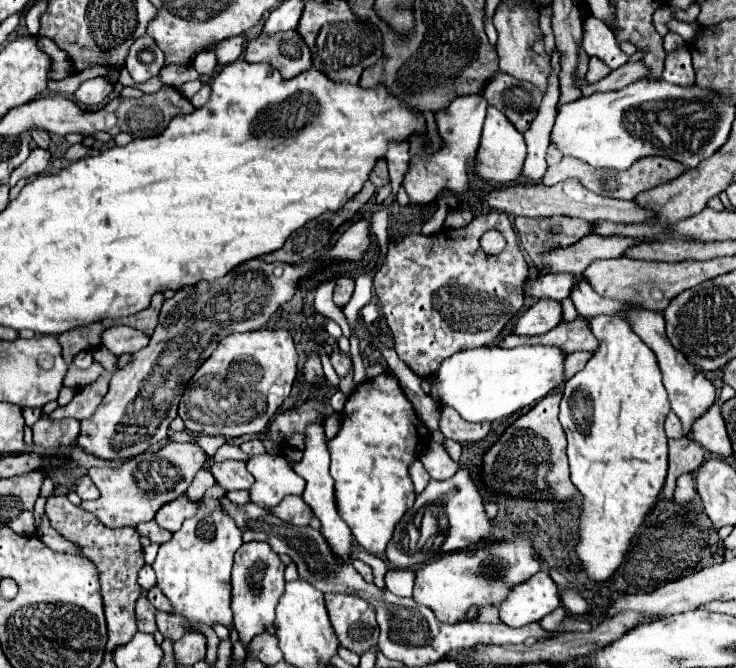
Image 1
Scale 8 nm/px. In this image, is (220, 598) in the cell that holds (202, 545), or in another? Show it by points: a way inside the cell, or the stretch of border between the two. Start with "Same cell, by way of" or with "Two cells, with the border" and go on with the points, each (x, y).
Same cell, by way of (215, 596)

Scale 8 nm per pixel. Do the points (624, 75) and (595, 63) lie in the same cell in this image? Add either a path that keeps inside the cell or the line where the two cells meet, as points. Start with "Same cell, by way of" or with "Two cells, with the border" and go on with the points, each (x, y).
Two cells, with the border (585, 79), (589, 83), (596, 83), (602, 80), (602, 78), (605, 78), (611, 71)

